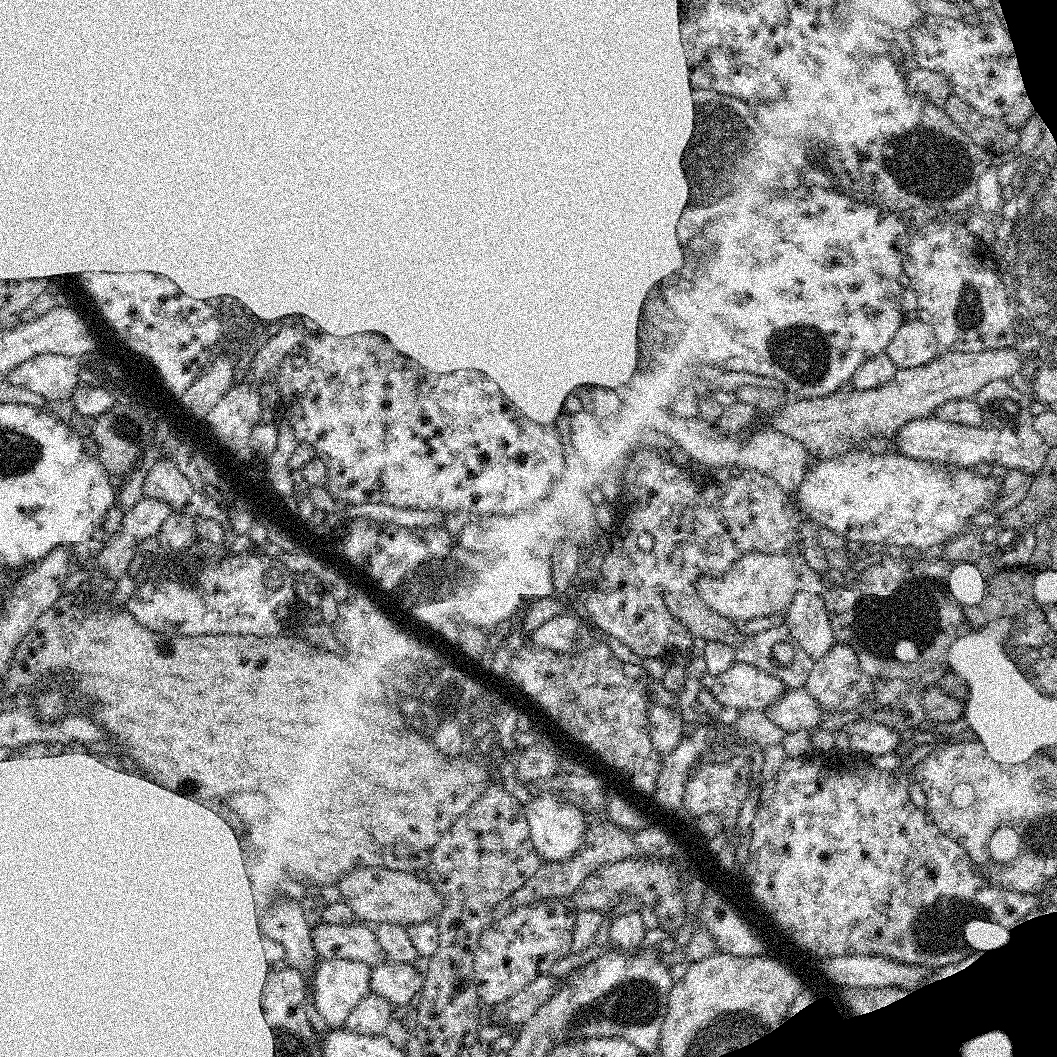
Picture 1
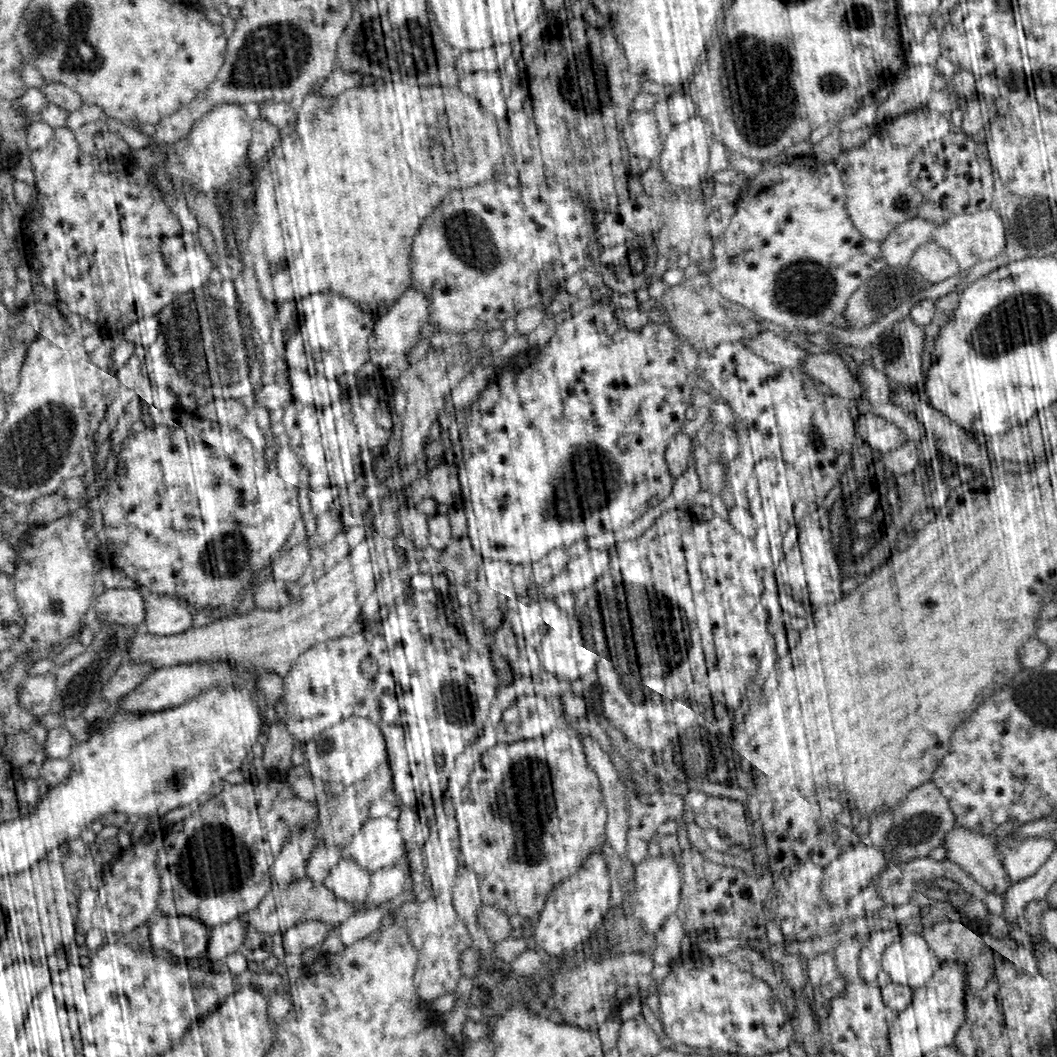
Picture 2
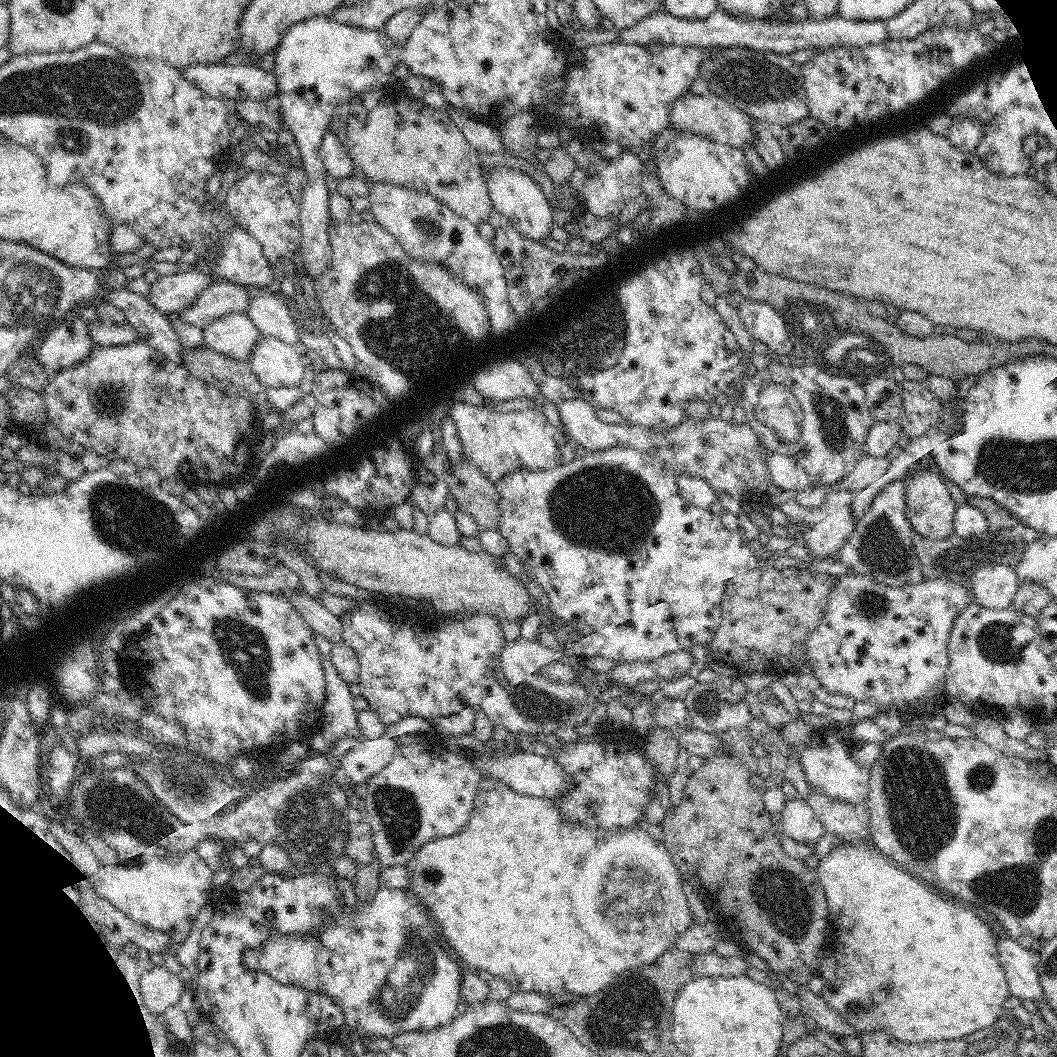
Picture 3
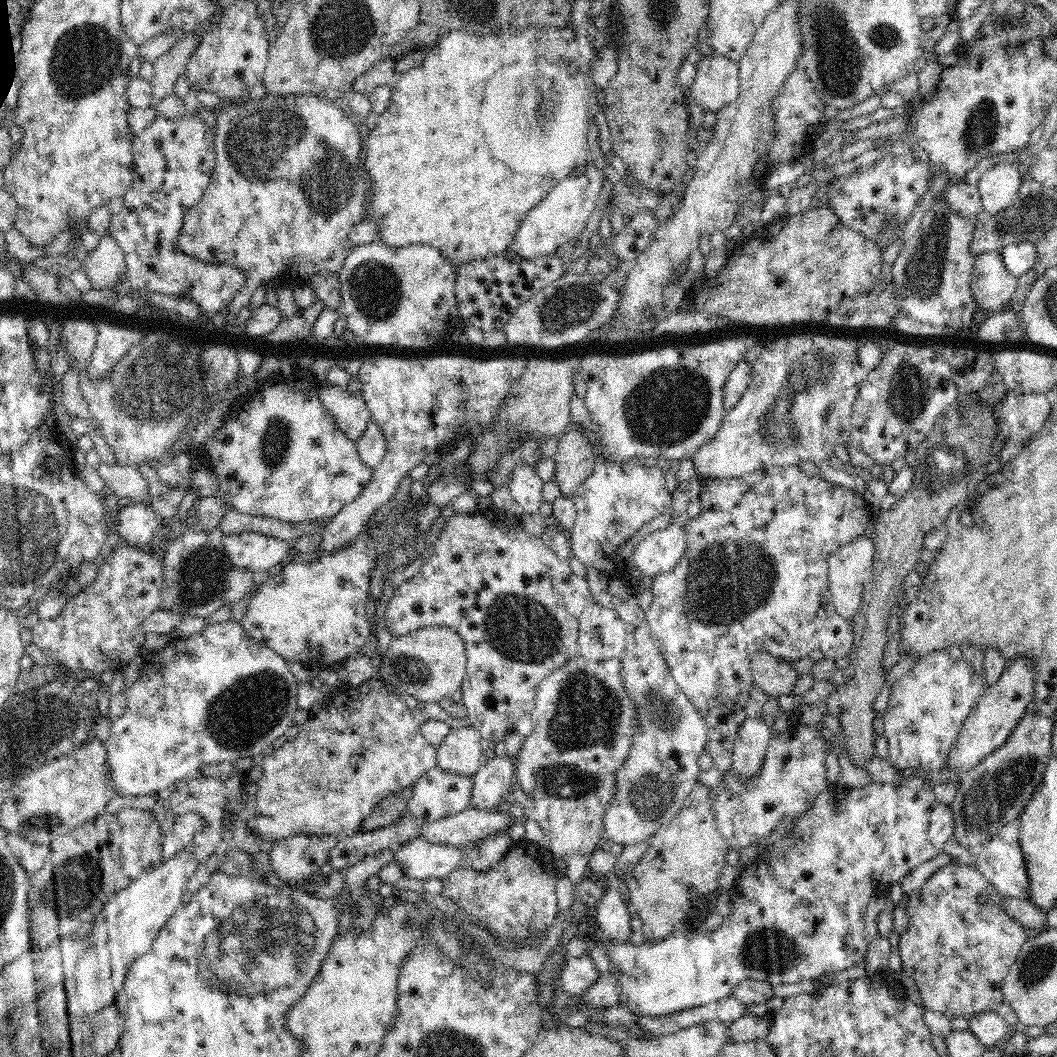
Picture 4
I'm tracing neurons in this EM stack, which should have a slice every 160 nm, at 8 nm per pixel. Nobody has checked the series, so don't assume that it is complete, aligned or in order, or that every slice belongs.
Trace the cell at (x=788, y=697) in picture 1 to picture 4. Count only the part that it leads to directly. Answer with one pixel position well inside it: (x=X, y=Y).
(x=438, y=795)

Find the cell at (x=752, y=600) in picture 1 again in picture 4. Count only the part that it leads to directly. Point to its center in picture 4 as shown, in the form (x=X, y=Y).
(x=431, y=665)

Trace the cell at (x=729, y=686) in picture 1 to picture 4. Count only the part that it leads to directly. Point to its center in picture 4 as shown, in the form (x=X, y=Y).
(x=459, y=752)

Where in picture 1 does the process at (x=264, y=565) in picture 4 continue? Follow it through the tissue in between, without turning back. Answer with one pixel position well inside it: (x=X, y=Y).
(x=878, y=371)

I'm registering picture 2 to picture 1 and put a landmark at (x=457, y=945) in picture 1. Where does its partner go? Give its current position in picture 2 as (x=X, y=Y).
(x=781, y=978)

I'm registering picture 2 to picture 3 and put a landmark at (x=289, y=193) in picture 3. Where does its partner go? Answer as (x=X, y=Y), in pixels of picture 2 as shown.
(x=466, y=962)

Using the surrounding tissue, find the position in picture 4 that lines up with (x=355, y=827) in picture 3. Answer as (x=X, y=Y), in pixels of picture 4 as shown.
(x=332, y=312)

